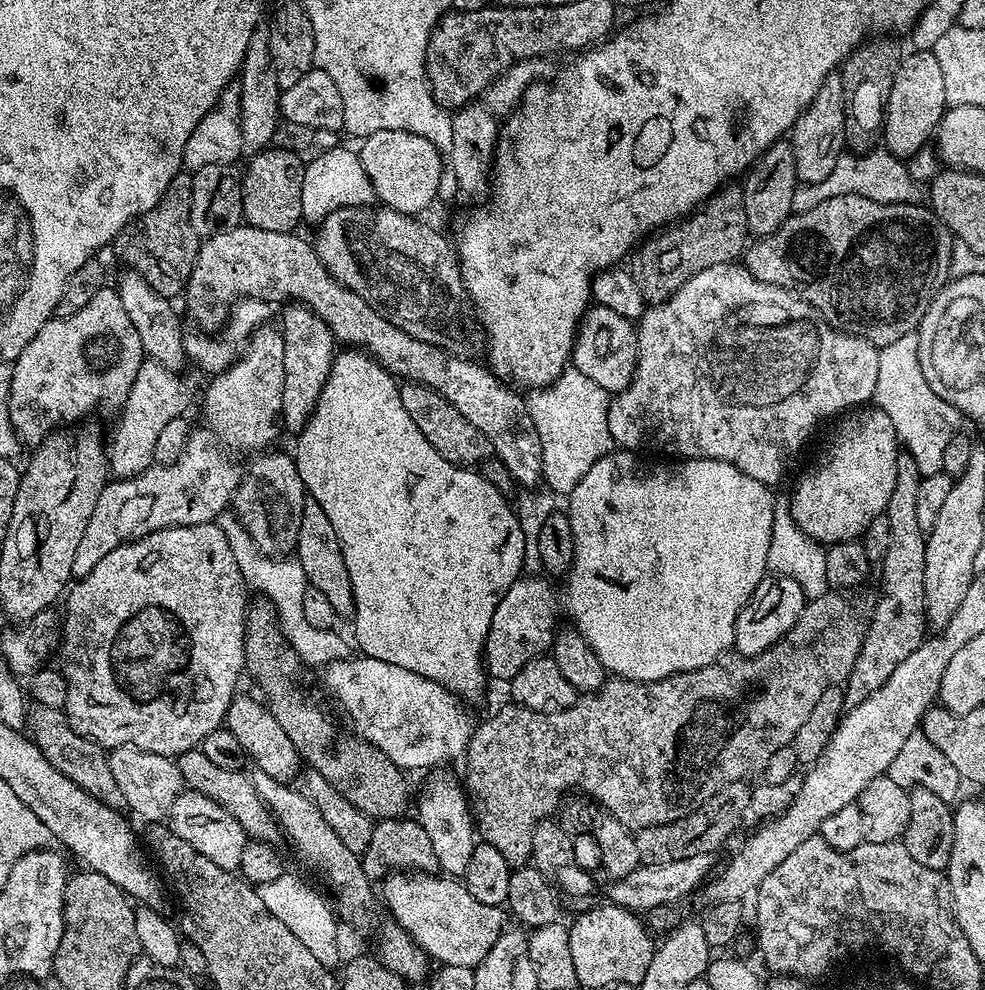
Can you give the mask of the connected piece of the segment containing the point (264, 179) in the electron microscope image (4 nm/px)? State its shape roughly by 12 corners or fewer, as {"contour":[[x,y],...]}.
{"contour":[[275,146],[242,172],[244,220],[293,231],[305,161]]}

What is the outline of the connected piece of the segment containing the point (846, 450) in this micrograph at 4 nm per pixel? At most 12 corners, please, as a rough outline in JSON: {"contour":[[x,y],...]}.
{"contour":[[857,407],[801,474],[794,522],[821,546],[885,515],[894,422]]}

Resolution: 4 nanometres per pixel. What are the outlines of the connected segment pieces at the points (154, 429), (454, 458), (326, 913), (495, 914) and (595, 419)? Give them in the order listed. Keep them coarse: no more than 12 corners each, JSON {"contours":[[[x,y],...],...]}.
{"contours":[[[145,358],[110,436],[113,477],[141,476],[170,418],[184,416],[179,371]],[[400,384],[402,406],[426,442],[461,468],[493,455],[442,394]],[[286,872],[257,887],[268,910],[328,969],[341,963],[338,918]],[[393,872],[389,910],[429,957],[475,970],[505,909],[459,879]],[[569,366],[526,399],[543,483],[571,494],[613,451],[610,393]]]}

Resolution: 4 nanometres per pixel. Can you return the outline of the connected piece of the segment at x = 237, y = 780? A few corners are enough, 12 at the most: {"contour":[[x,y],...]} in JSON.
{"contour":[[199,748],[176,760],[185,785],[230,813],[250,840],[282,833],[249,773]]}

